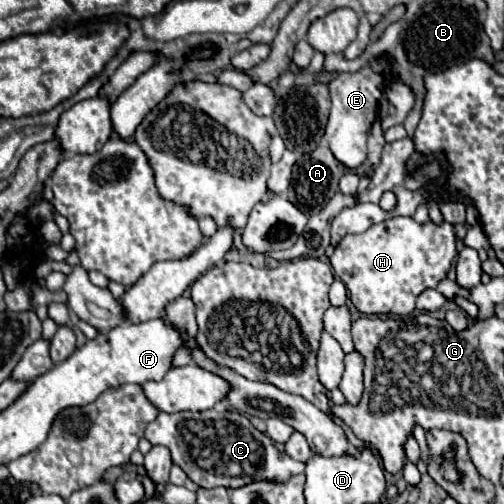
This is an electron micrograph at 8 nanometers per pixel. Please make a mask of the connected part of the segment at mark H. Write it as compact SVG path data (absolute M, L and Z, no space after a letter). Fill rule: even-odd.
M394 217L372 225L358 235L346 235L330 257L336 275L350 293L360 313L392 313L406 317L414 311L416 297L442 281L456 257L454 227L450 223L418 225L412 217Z

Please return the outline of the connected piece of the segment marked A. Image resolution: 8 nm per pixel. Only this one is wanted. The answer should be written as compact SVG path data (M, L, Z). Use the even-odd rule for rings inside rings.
M320 143L312 153L306 153L302 155L296 163L294 163L294 169L292 169L292 181L290 181L290 187L292 187L292 197L288 197L288 201L298 207L306 217L310 215L316 215L332 197L334 193L338 191L338 181L340 177L348 173L348 169L334 159L332 151L328 149L326 143Z

